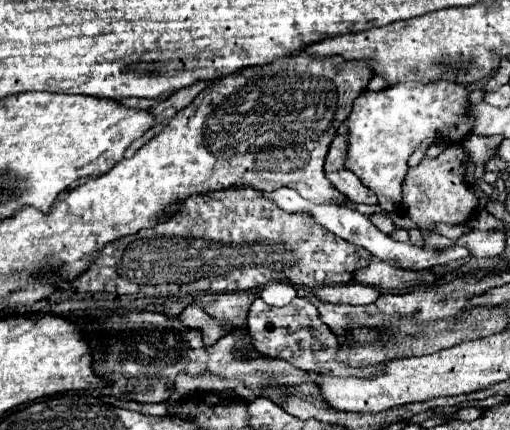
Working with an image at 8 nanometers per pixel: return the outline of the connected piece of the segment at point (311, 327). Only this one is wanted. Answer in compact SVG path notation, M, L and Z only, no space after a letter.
M295 296L281 308L269 306L257 298L247 316L247 330L253 346L261 354L283 358L299 370L325 370L325 374L365 374L363 370L353 370L337 360L335 354L339 350L339 338L329 330L329 326L325 326L325 322L321 322L315 304L311 304L307 298Z

